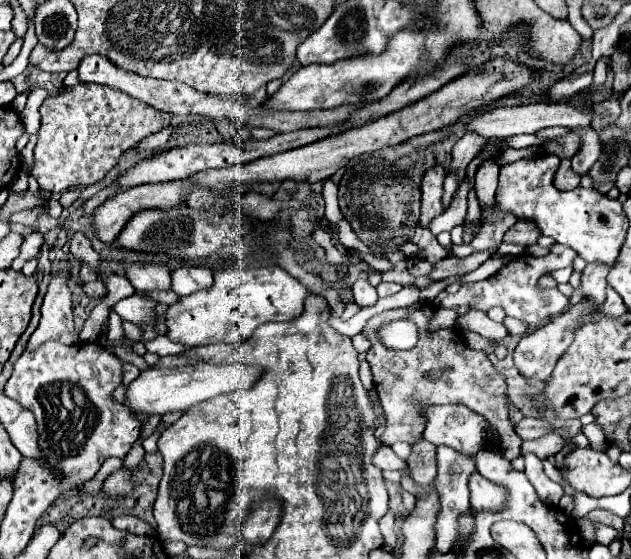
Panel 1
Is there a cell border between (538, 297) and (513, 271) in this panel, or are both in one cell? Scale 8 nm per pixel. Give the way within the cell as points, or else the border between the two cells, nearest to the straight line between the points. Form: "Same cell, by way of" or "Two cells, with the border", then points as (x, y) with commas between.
Same cell, by way of (508, 283)

